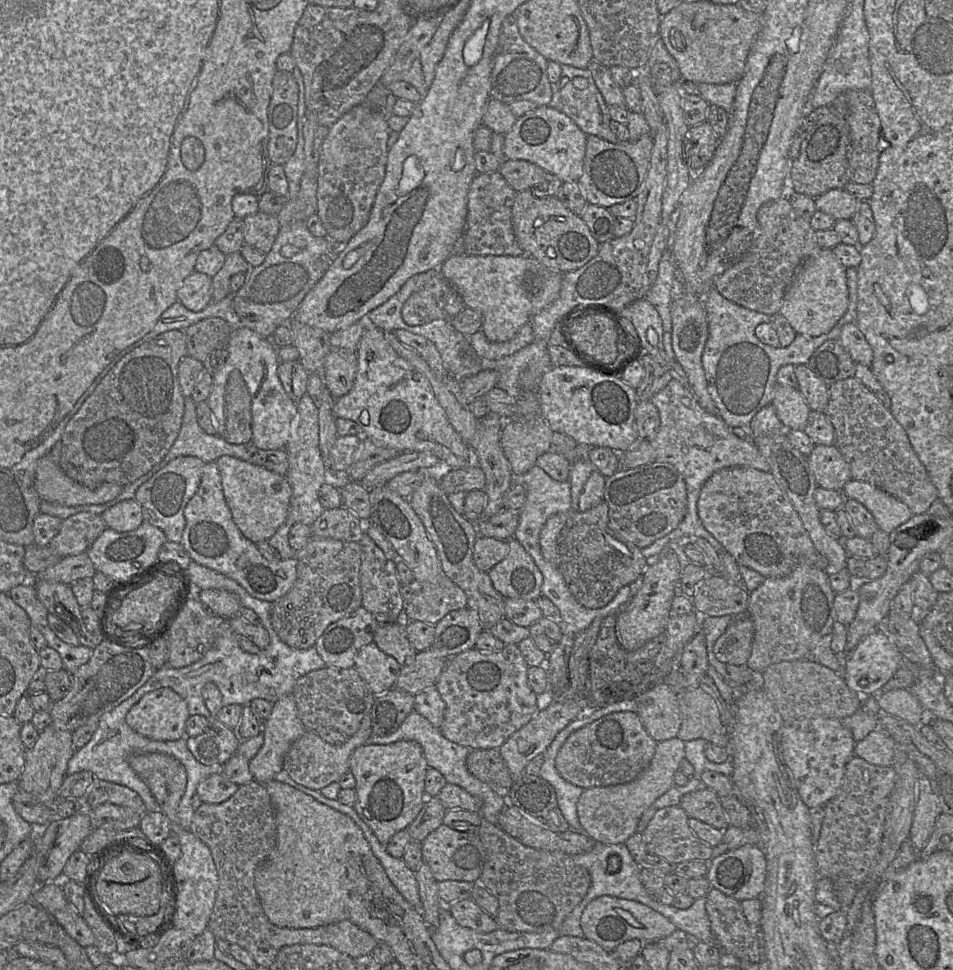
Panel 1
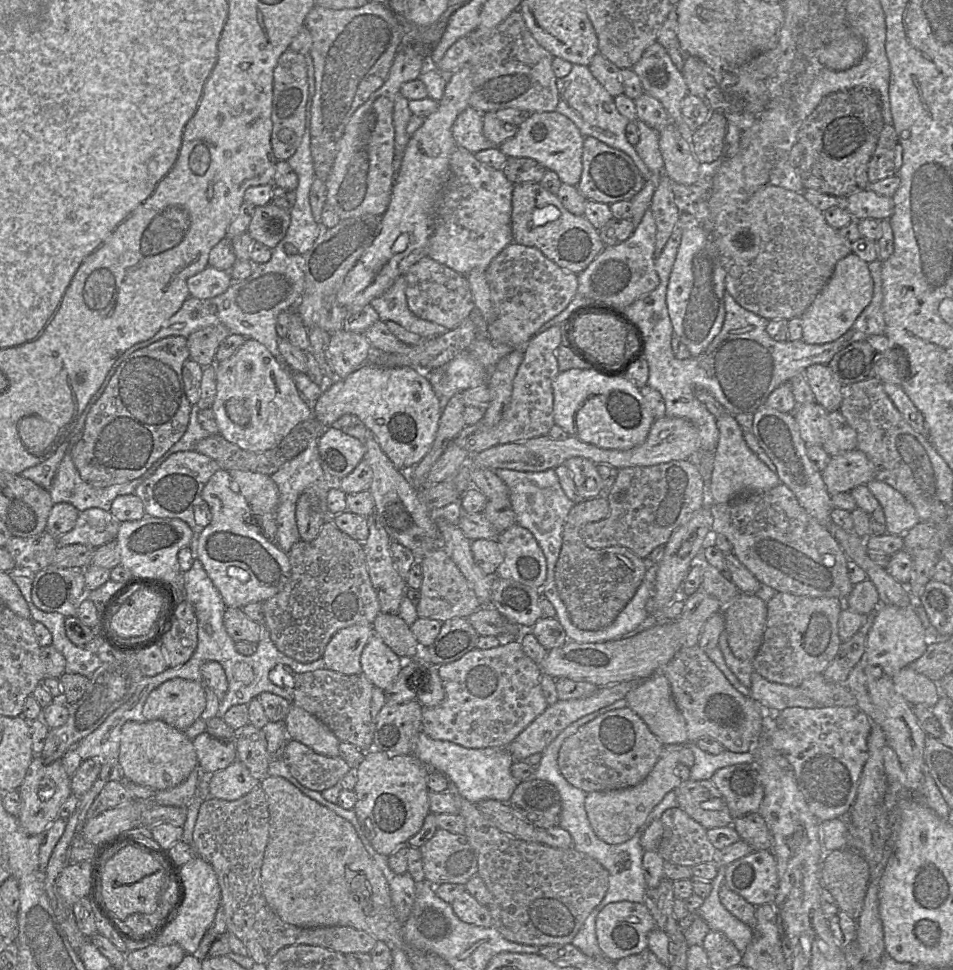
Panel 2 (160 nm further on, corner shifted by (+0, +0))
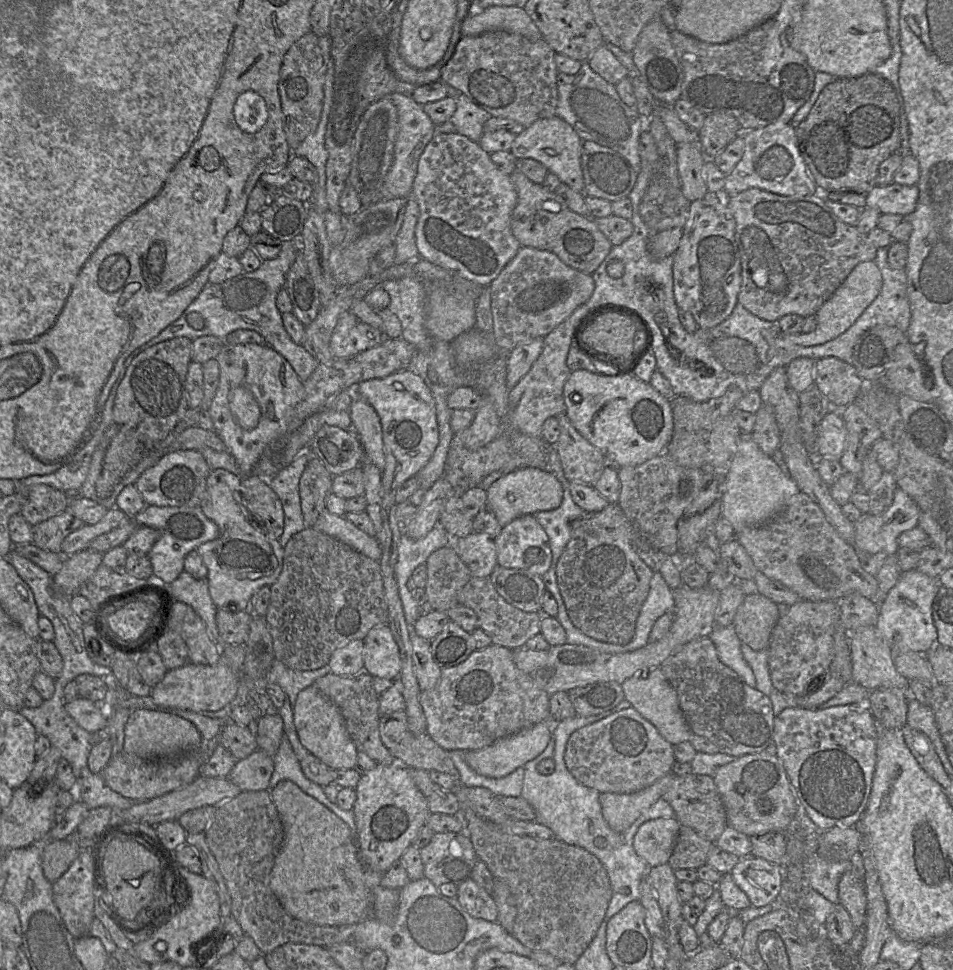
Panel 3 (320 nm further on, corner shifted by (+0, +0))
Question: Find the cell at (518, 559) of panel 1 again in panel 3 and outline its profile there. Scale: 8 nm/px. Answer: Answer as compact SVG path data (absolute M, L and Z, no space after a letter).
M532 514L517 517L503 526L499 535L494 538L494 542L499 566L525 570L541 577L551 566L552 553L549 538Z

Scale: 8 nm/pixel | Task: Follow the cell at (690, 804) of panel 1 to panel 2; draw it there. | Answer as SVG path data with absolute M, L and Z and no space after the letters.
M687 780L674 791L677 807L706 830L732 825L734 819L726 802L710 780Z

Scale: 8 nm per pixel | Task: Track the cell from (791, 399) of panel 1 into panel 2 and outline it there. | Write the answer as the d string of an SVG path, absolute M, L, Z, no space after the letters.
M817 402L797 404L792 412L801 438L807 445L819 445L829 438L831 425L829 412Z

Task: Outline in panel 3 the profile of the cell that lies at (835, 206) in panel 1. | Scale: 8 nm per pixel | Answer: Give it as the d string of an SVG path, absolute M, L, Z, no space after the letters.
M890 184L875 186L866 194L866 208L881 214L909 215L917 205L919 190L916 185Z

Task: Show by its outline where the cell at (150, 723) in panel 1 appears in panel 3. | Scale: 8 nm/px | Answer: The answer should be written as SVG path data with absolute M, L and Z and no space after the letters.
M222 645L217 664L197 665L188 662L182 667L167 671L163 679L153 686L150 696L161 709L180 709L196 713L218 711L230 705L236 697L244 659L243 645Z

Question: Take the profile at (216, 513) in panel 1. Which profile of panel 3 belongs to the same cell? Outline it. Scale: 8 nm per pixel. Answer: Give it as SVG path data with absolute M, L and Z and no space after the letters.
M225 469L211 470L200 508L218 527L218 536L197 547L207 568L208 589L217 608L247 611L253 595L263 586L274 584L283 567L284 548L252 519L242 505L241 476Z

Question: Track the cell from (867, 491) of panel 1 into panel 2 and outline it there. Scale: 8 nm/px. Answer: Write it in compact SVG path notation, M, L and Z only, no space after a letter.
M872 480L867 484L882 507L886 520L886 533L903 535L920 522L914 506L890 485Z

